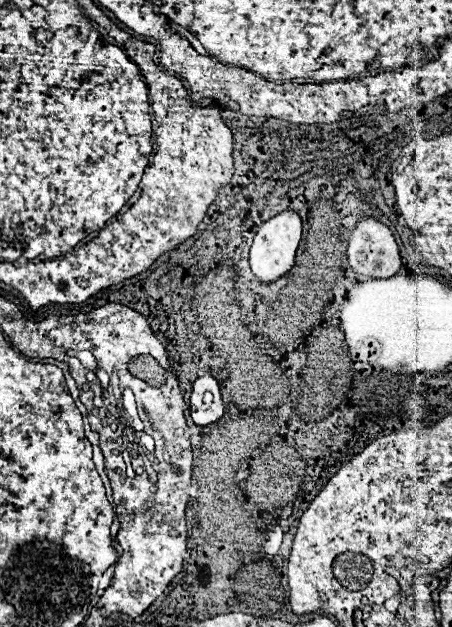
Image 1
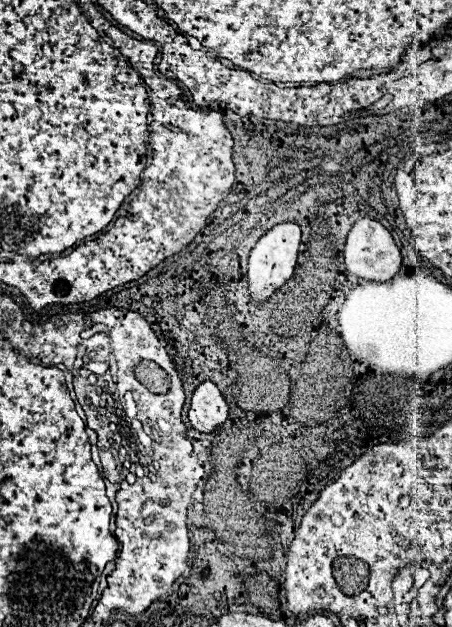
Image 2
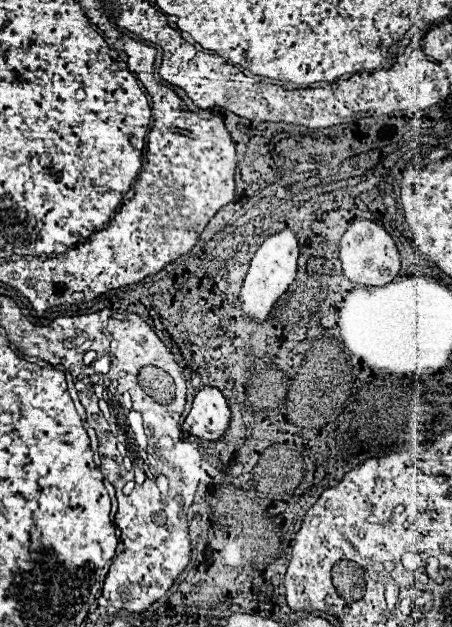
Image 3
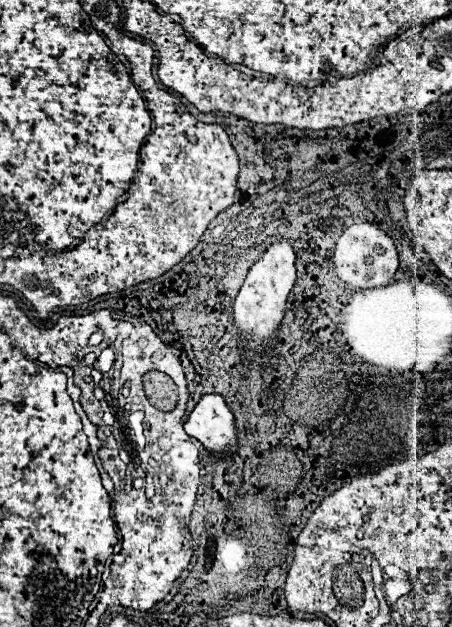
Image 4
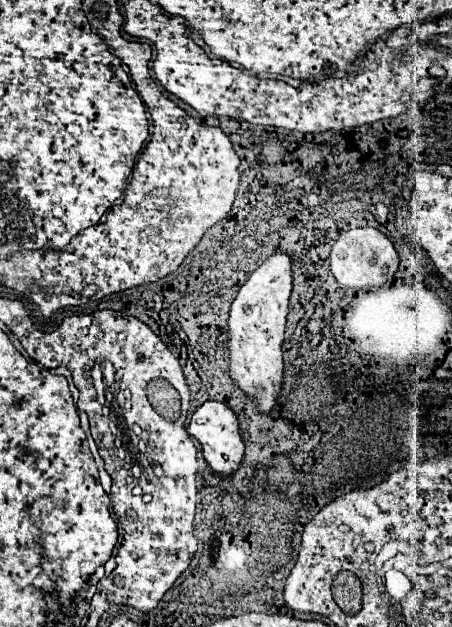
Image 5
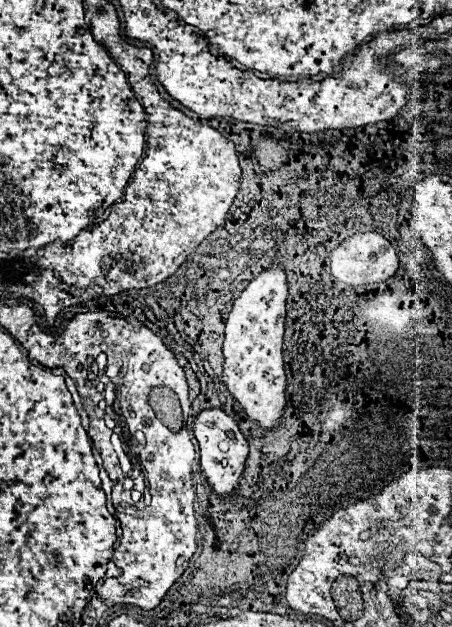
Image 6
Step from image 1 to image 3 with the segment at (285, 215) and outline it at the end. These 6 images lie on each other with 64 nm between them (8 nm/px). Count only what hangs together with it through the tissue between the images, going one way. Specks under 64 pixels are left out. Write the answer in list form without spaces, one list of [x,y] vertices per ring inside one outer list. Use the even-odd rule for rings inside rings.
[[[284,228],[278,234],[268,236],[260,248],[256,250],[248,274],[244,278],[244,286],[242,286],[242,310],[246,316],[250,316],[252,320],[264,320],[272,314],[272,308],[276,304],[276,300],[288,290],[288,286],[294,282],[296,278],[296,260],[300,256],[298,250],[298,234],[290,228]]]

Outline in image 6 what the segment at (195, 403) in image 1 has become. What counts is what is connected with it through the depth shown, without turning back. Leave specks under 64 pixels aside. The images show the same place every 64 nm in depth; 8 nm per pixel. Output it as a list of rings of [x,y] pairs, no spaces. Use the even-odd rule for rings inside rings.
[[[206,408],[196,416],[192,430],[194,430],[196,440],[200,442],[202,474],[208,478],[212,490],[218,496],[232,494],[232,490],[238,486],[240,474],[244,472],[244,464],[246,464],[246,456],[248,456],[248,442],[242,436],[236,420],[232,416],[228,416],[222,408]]]

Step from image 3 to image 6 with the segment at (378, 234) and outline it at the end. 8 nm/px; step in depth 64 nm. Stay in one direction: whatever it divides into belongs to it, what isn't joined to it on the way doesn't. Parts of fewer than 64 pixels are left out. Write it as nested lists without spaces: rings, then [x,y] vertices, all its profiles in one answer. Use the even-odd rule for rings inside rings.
[[[360,232],[348,236],[340,246],[336,246],[330,254],[332,264],[332,276],[348,286],[364,286],[364,284],[376,284],[384,282],[398,270],[398,256],[392,248],[392,244],[380,236],[378,232]]]

